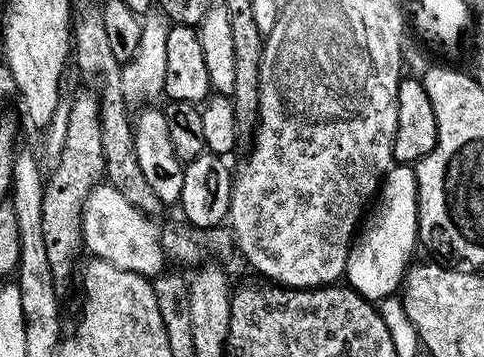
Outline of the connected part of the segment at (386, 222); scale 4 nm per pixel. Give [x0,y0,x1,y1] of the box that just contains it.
[344,164,419,303]

